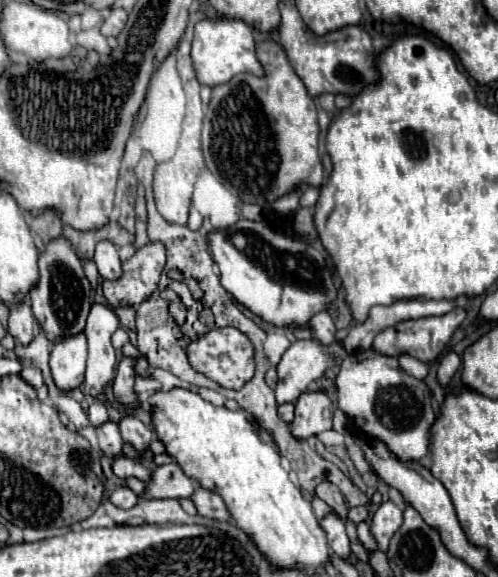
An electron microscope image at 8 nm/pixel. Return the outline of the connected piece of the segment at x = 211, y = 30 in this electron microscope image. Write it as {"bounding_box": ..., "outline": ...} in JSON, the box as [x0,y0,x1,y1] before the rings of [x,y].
{"bounding_box":[192,19,264,87],"outline":[[[202,19],[194,27],[194,41],[192,41],[192,59],[198,81],[208,87],[216,87],[228,83],[238,73],[252,73],[256,77],[264,77],[264,69],[260,59],[256,57],[256,43],[252,29],[244,21],[236,19]]]}

